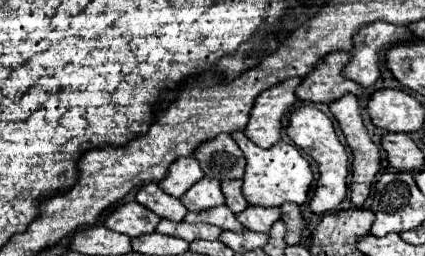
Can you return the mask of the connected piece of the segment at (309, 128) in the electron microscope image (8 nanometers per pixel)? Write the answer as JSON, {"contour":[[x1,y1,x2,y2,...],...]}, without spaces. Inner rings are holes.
{"contour":[[313,105,297,107,289,115,287,135,291,137,291,141,299,149,303,149,305,153,309,153,317,161,317,167,319,167,319,181,317,181,317,187,315,187,315,195,309,201,309,211,313,211,317,215,333,211,345,199,345,193,347,193,349,157,347,157,345,147,339,143,339,139,335,135,335,127,333,127,331,119,323,111,319,111,317,107,313,107]]}

